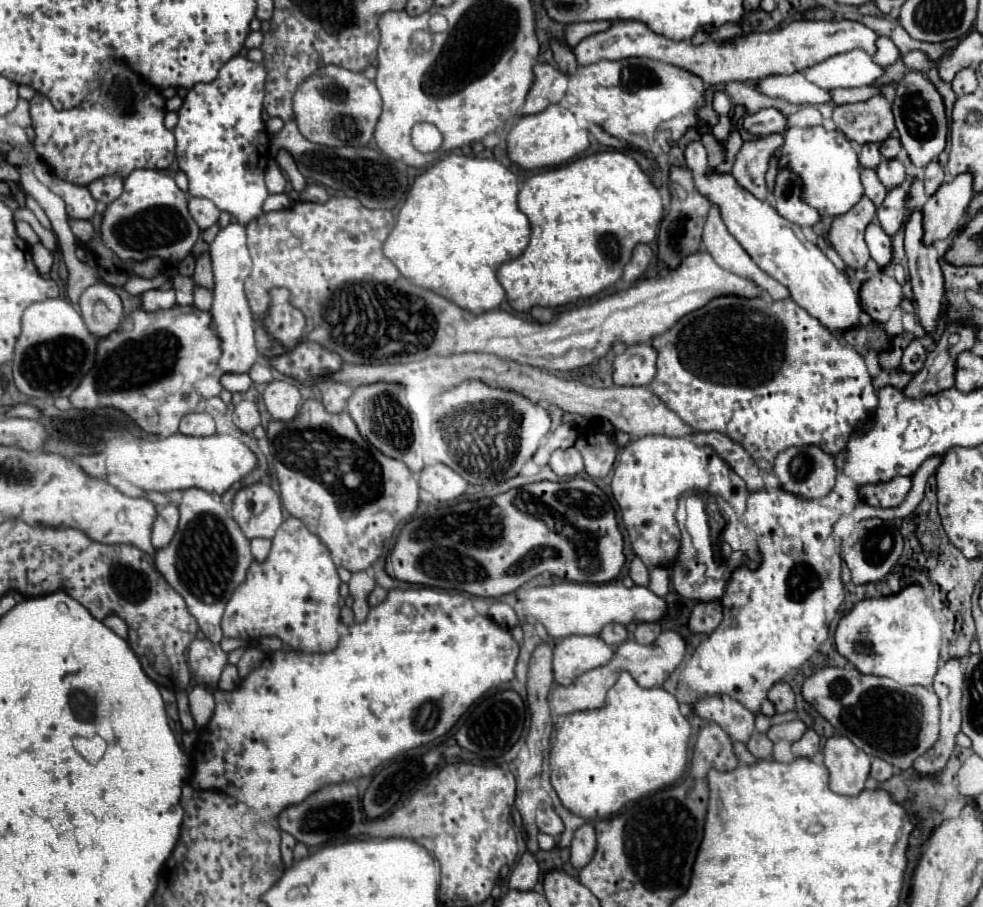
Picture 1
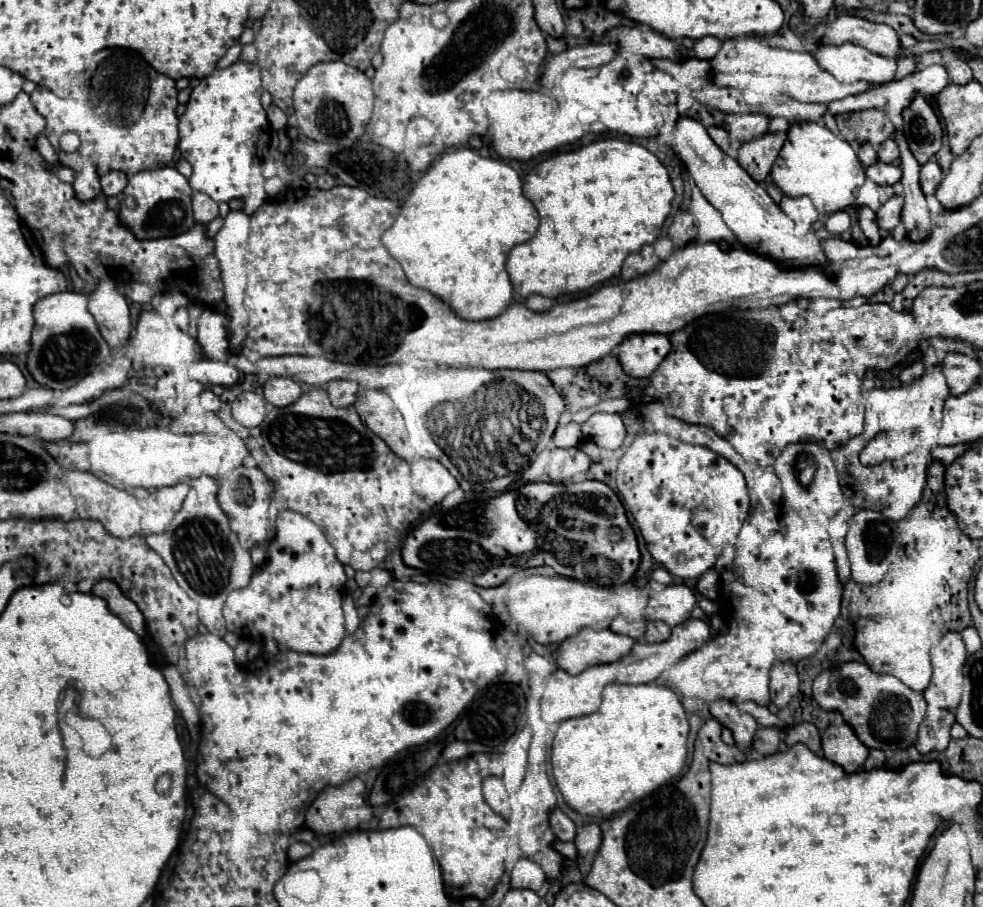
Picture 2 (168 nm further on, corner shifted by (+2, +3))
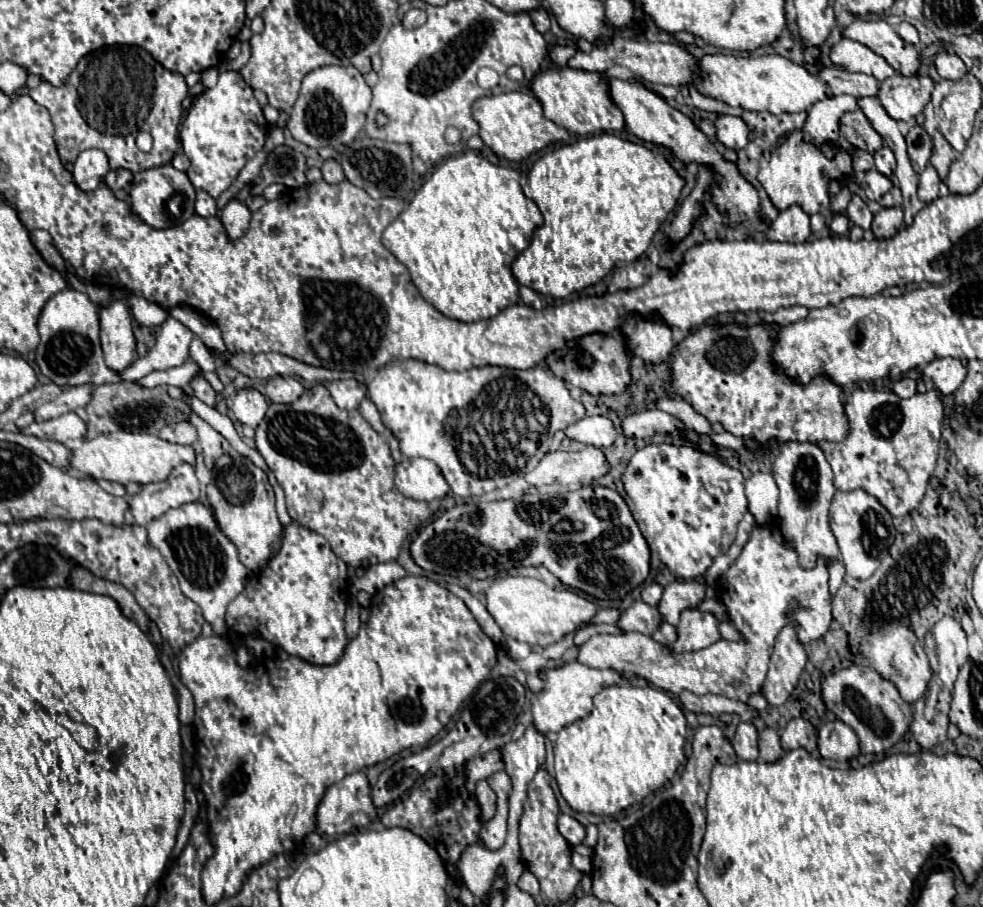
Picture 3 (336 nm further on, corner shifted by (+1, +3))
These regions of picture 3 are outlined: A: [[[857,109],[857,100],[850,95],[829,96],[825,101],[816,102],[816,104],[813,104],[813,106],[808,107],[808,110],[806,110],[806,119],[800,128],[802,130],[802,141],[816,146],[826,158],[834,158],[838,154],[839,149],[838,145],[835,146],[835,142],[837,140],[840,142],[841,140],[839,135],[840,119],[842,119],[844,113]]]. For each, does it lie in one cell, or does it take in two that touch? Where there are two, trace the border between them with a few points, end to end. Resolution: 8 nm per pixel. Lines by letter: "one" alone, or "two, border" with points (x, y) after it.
A: one

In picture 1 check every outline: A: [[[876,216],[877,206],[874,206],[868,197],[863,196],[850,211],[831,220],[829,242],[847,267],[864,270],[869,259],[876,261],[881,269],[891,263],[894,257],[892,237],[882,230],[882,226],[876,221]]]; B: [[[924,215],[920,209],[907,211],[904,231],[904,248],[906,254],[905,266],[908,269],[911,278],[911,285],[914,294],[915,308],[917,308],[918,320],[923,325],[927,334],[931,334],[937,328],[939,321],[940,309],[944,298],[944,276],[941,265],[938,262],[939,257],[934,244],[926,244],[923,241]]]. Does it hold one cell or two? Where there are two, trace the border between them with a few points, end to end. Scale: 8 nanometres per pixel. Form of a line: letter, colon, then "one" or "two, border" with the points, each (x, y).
A: two, border (875, 221), (873, 220), (864, 230), (864, 239), (871, 258)
B: one

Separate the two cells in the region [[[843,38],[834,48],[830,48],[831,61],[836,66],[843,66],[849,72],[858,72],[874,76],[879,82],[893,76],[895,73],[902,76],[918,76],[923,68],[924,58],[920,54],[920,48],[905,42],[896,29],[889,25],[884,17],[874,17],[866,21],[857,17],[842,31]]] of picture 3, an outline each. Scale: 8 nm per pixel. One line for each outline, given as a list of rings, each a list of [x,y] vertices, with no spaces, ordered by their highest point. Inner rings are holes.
[[[857,17],[852,24],[844,28],[842,35],[885,58],[895,73],[902,76],[918,76],[921,72],[919,66],[924,66],[920,48],[905,42],[884,17],[874,17],[870,21]]]
[[[843,37],[839,44],[830,49],[833,64],[843,66],[844,70],[849,72],[874,76],[879,82],[895,74],[895,70],[885,58],[852,38]]]

